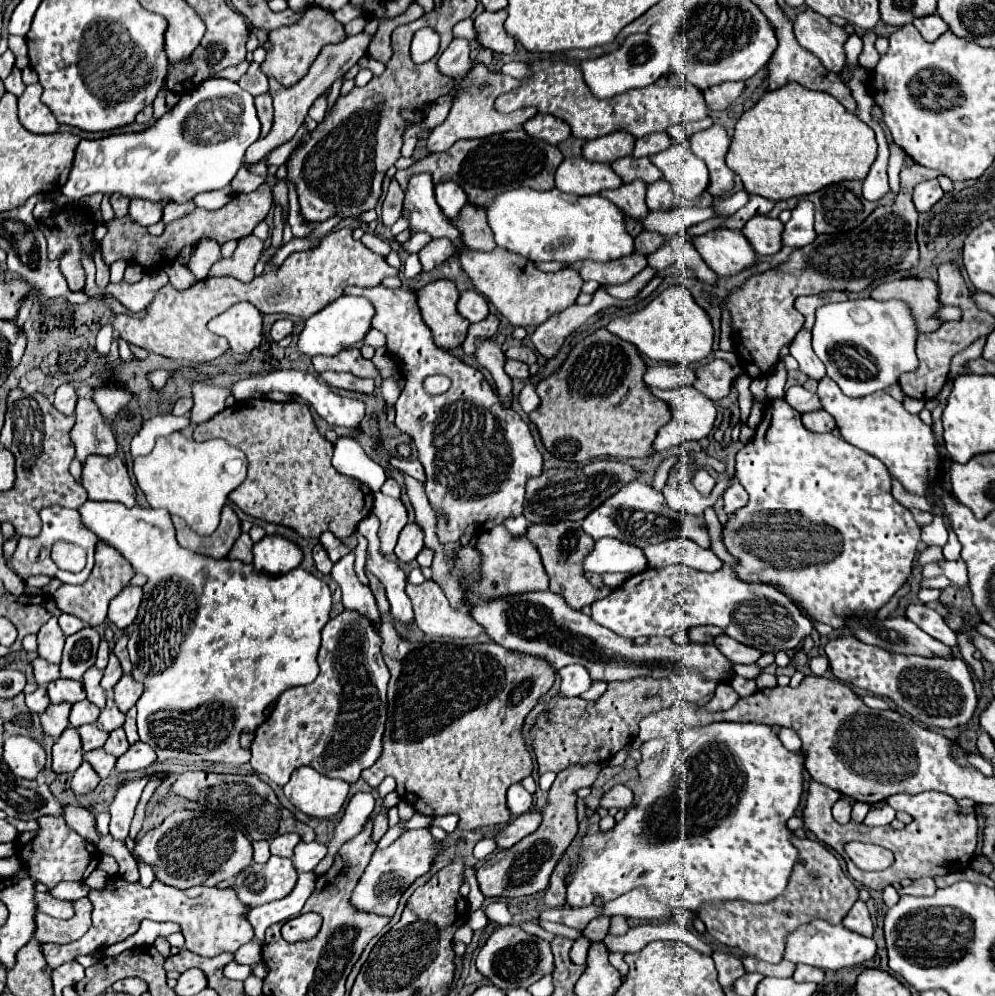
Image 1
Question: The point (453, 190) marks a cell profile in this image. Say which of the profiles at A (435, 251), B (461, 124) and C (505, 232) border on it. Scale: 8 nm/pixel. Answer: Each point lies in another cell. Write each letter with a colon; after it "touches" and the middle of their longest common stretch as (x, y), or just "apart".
A: apart
B: apart
C: apart

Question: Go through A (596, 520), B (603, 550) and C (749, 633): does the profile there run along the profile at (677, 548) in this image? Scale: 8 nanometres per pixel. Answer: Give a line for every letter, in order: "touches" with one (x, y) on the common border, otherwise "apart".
A: touches (679, 537)
B: touches (646, 557)
C: touches (688, 566)

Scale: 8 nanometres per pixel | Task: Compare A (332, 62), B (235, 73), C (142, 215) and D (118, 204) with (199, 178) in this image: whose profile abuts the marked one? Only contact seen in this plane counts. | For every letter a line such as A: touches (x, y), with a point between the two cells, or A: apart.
A: touches (247, 148)
B: touches (224, 79)
C: touches (148, 199)
D: touches (122, 194)

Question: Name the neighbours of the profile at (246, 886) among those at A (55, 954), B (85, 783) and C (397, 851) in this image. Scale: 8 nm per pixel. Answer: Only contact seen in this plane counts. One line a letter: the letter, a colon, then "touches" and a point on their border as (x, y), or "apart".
A: touches (239, 898)
B: apart
C: apart

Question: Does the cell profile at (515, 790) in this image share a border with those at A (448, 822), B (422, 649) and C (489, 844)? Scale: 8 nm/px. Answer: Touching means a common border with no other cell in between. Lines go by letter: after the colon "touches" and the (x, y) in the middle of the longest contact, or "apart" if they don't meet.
A: apart
B: touches (506, 799)
C: apart

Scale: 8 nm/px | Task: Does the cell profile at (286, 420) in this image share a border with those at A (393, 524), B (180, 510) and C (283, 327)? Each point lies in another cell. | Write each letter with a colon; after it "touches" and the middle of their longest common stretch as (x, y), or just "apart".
A: touches (373, 502)
B: touches (231, 445)
C: apart

